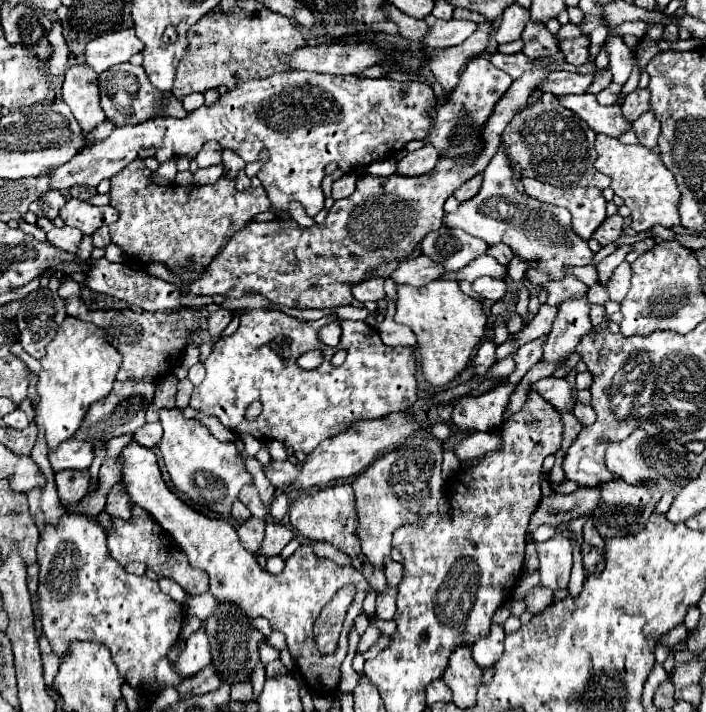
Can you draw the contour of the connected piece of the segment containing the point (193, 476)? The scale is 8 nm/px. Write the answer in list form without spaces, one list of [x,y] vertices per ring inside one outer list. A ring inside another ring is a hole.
[[[160,409],[160,423],[164,427],[164,437],[158,449],[174,487],[186,493],[196,505],[202,505],[218,515],[230,515],[240,489],[252,483],[252,475],[246,471],[246,459],[256,455],[258,449],[262,449],[262,443],[254,437],[246,437],[246,449],[244,455],[240,455],[232,441],[218,441],[202,423],[184,419],[180,409]]]

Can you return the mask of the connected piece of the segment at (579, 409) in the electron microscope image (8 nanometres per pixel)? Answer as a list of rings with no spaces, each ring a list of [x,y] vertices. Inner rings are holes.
[[[576,403],[576,405],[574,405],[574,415],[582,421],[582,425],[590,425],[590,423],[596,421],[596,411],[594,411],[590,405]]]

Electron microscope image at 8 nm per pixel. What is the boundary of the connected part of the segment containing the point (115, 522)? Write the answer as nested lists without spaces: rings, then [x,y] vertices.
[[[134,505],[132,517],[128,521],[112,517],[112,515],[110,515],[110,521],[112,521],[112,527],[106,529],[108,551],[112,559],[116,559],[122,567],[130,561],[144,561],[156,575],[166,575],[174,579],[188,595],[200,595],[208,591],[208,573],[204,573],[202,569],[192,569],[188,565],[184,551],[176,545],[176,541],[170,535],[166,535],[166,531],[156,523],[156,519],[148,515],[142,507]]]

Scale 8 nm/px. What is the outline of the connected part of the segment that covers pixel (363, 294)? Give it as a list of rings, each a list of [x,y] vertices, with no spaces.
[[[374,277],[374,279],[368,279],[368,281],[362,281],[360,285],[356,285],[354,291],[354,297],[362,303],[366,301],[380,301],[386,297],[386,291],[384,291],[384,281],[386,277]]]

